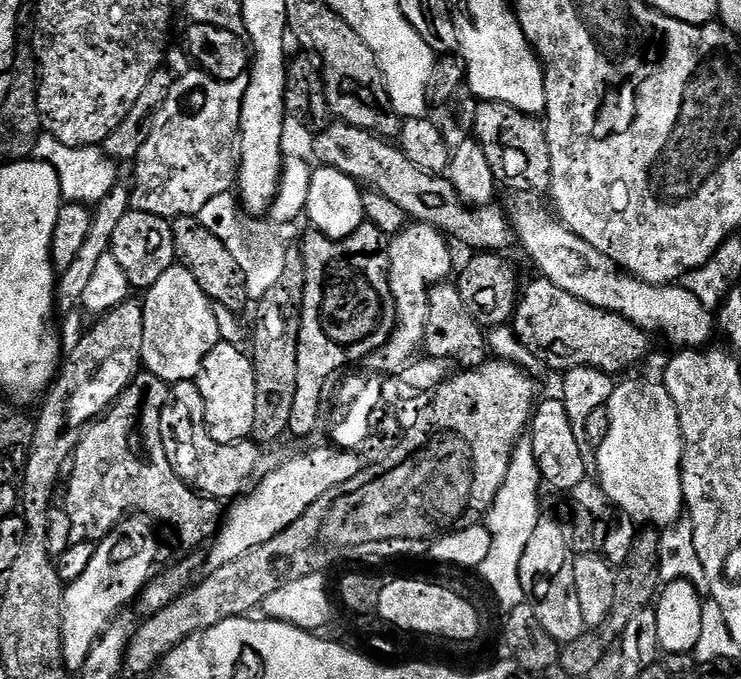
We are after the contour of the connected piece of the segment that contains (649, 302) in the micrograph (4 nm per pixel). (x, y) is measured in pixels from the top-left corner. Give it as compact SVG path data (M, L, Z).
M520 204L510 212L510 228L520 239L524 252L536 263L536 268L543 279L554 282L554 286L562 286L566 294L574 294L574 298L582 298L590 302L590 306L598 306L602 310L610 310L644 329L649 334L664 332L664 336L676 350L700 350L709 343L714 332L713 313L681 286L665 286L647 284L630 276L616 267L616 263L606 258L590 242L578 238L559 219L547 216L540 208L531 208L528 204Z

